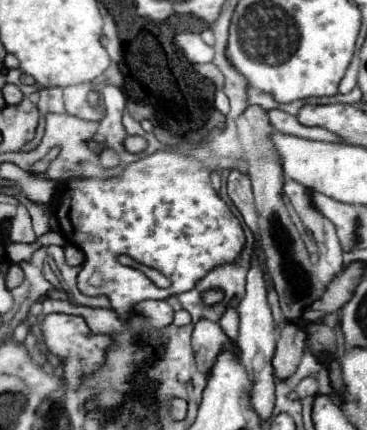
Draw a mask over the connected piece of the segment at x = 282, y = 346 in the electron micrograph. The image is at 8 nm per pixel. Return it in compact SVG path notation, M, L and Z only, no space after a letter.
M283 323L279 327L279 341L277 341L277 351L273 357L273 367L275 367L275 377L289 377L295 373L301 355L307 345L307 335L295 327L295 323Z

